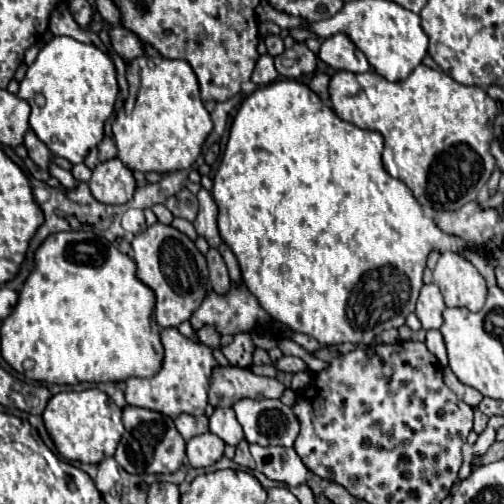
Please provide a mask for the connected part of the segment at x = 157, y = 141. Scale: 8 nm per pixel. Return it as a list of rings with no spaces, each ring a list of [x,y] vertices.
[[[142,55],[126,63],[128,99],[112,123],[118,157],[132,171],[172,173],[188,169],[212,131],[212,119],[200,99],[198,79],[188,61]]]

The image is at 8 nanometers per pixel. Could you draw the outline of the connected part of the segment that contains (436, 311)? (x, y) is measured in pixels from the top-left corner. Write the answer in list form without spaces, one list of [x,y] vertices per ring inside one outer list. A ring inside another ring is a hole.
[[[424,285],[418,297],[416,315],[424,329],[440,329],[442,325],[442,311],[446,309],[444,297],[436,285]]]

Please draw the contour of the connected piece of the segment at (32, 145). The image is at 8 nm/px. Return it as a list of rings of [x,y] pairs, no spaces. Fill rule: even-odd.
[[[28,129],[28,133],[24,135],[24,147],[28,149],[30,159],[32,159],[38,167],[42,167],[42,169],[46,169],[46,167],[48,167],[50,151],[48,151],[48,147],[46,147],[42,141],[38,141],[38,137],[34,135],[34,131],[32,131],[32,129]]]

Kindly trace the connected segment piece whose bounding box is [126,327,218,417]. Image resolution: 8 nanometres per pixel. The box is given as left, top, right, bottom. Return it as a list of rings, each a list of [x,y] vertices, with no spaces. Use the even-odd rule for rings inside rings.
[[[176,327],[162,329],[162,345],[164,345],[164,363],[158,375],[150,379],[132,377],[126,381],[126,401],[128,405],[146,407],[168,417],[178,417],[182,413],[188,415],[204,415],[208,405],[208,387],[210,387],[210,373],[218,367],[218,361],[212,355],[212,349],[202,343],[194,343],[192,339],[184,337]]]

